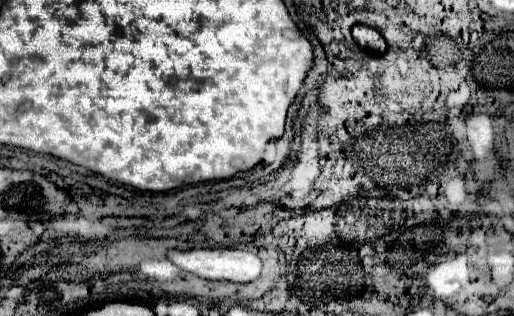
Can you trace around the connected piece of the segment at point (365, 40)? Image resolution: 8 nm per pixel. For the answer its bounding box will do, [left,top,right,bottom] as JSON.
[353,24,387,54]

